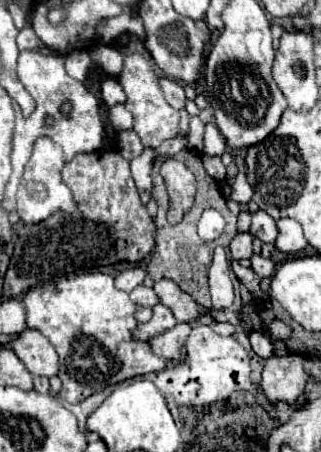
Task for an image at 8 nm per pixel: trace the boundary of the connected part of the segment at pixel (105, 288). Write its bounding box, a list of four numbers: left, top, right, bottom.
[23,272,171,404]

